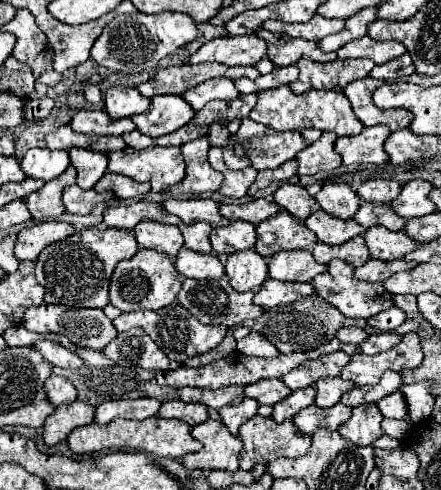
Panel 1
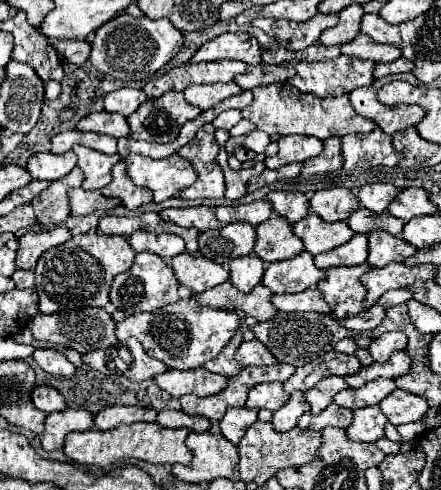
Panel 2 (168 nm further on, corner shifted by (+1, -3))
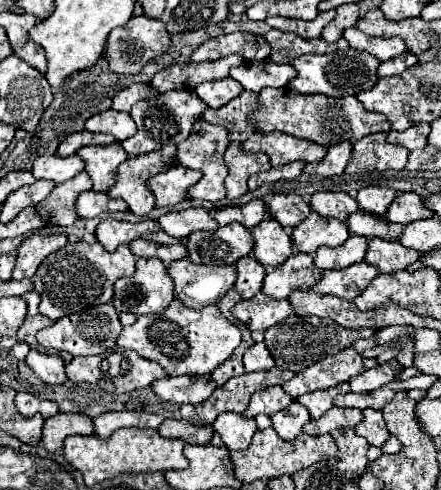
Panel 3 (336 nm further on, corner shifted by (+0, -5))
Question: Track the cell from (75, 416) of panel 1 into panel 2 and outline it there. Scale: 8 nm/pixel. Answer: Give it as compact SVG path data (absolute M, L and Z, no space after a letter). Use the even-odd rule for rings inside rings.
M60 410L54 412L50 416L46 416L44 420L44 434L42 434L42 448L44 450L56 450L64 446L64 438L68 432L86 432L94 428L94 414L88 410Z

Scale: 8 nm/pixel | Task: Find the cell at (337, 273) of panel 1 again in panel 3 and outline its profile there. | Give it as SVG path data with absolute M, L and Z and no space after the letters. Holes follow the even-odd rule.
M367 262L351 264L341 270L325 270L321 280L313 286L313 292L315 294L333 294L333 296L353 302L377 274L379 274L379 270Z

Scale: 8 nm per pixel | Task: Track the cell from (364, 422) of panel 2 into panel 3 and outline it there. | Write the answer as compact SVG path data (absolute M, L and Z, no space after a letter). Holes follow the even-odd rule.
M367 408L363 410L363 422L355 426L355 432L365 438L371 446L383 446L385 440L389 438L389 430L385 426L385 420L381 416L379 410L373 410L373 408Z

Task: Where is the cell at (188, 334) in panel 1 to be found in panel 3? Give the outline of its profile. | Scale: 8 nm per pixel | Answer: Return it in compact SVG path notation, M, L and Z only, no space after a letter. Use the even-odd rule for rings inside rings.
M175 298L165 308L165 314L139 316L133 326L123 328L117 344L121 348L135 350L147 360L161 364L169 376L197 376L211 374L219 364L223 364L241 344L241 332L221 314L215 304L201 310L191 310Z

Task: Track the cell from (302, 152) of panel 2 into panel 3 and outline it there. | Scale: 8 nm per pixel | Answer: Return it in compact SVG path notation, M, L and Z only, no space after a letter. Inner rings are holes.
M285 132L254 133L250 138L247 148L242 148L244 152L257 152L262 150L270 158L271 166L283 166L295 160L303 162L319 162L327 154L327 148L311 142L311 140L301 140L295 136L287 136Z

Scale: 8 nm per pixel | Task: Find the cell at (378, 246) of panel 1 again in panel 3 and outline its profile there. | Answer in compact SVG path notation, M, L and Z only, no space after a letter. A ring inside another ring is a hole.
M371 238L365 254L365 262L377 266L379 272L383 274L405 270L409 264L417 262L417 258L419 258L417 250L407 250L399 242L391 242L383 238Z

